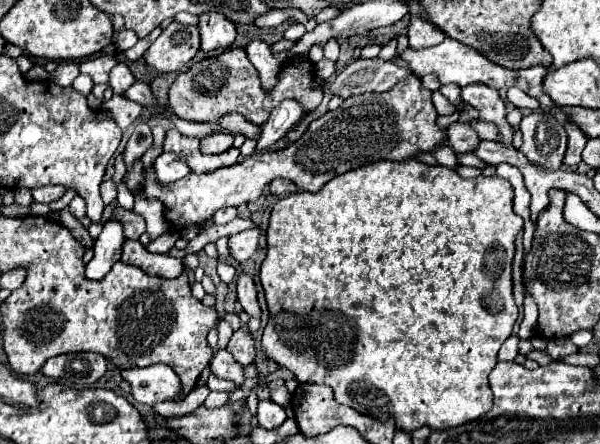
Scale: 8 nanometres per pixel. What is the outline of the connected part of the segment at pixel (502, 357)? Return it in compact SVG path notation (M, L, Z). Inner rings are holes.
M511 335L511 337L503 343L503 347L499 349L499 361L513 361L515 355L517 355L517 343L519 343L519 337Z

